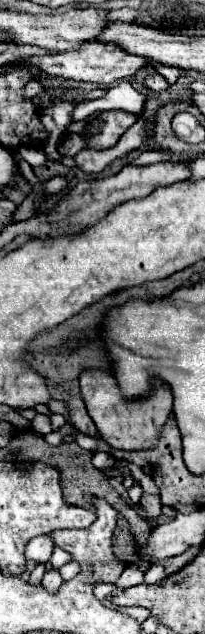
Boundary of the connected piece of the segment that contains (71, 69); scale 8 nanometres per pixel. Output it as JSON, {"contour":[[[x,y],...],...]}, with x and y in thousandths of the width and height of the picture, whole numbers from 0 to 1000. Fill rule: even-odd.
{"contour":[[[449,65],[429,71],[390,71],[390,77],[234,84],[234,87],[195,87],[195,90],[137,90],[137,93],[107,93],[107,99],[185,106],[195,112],[215,112],[224,118],[254,118],[254,121],[312,121],[312,125],[361,125],[361,128],[439,128],[439,131],[478,131],[478,134],[546,134],[546,131],[566,131],[566,128],[585,128],[605,121],[654,118],[693,103],[722,103],[722,99],[741,99],[771,109],[771,115],[829,134],[849,134],[859,125],[888,115],[888,109],[790,103],[790,99],[751,99],[751,96],[712,96],[702,90],[585,80],[556,71],[498,71],[498,68],[468,68],[468,65]]]}

